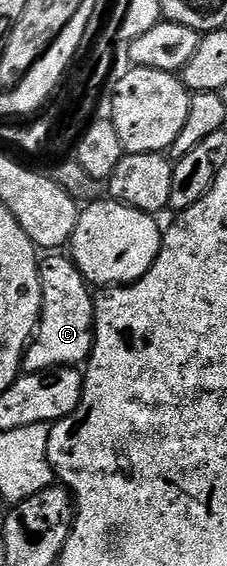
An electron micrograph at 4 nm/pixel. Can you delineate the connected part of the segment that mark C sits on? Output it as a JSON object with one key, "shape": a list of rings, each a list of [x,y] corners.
{"shape":[[[49,254],[40,261],[41,266],[41,320],[37,324],[37,331],[33,339],[25,347],[25,356],[21,360],[21,367],[26,373],[49,372],[52,368],[68,368],[81,366],[89,359],[93,352],[93,302],[94,293],[91,285],[72,259],[65,254]]]}

